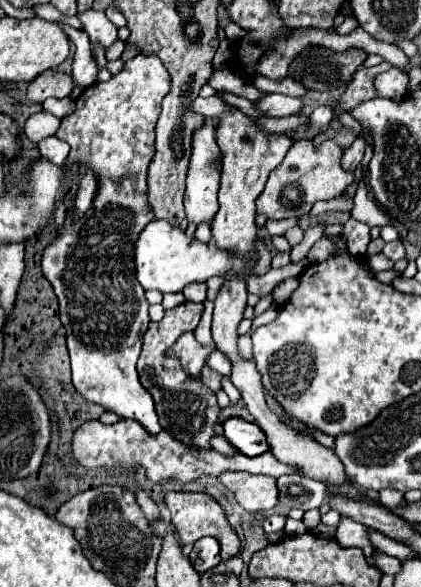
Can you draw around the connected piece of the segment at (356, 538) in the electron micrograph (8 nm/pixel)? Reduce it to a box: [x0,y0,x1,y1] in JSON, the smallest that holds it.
[335,517,373,559]

